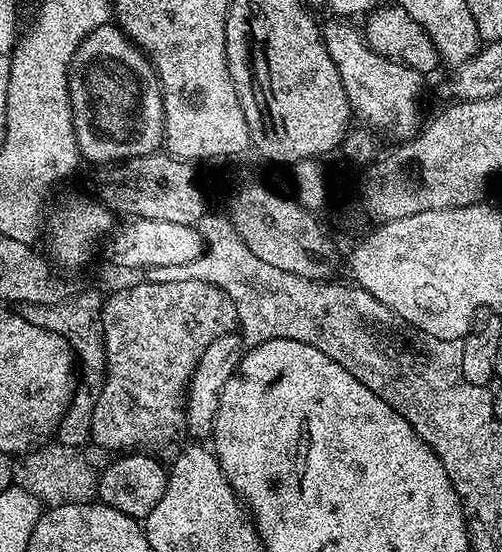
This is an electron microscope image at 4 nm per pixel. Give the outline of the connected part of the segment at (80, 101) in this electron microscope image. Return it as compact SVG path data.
M108 24L97 28L81 43L71 61L67 87L71 93L71 115L79 153L86 161L88 158L98 164L118 164L129 158L156 153L163 146L165 112L159 78L147 55L129 41L118 25Z

